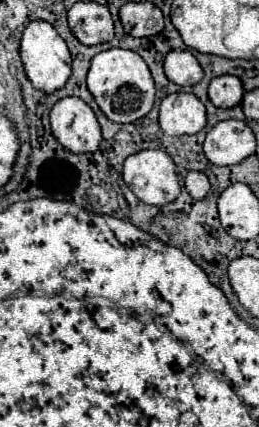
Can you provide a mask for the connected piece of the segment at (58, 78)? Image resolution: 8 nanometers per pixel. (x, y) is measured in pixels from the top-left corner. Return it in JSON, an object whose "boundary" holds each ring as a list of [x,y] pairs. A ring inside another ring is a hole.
{"boundary":[[[33,20],[21,38],[21,60],[27,72],[27,78],[33,82],[35,88],[43,92],[55,92],[65,86],[67,78],[71,76],[71,54],[65,44],[65,40],[59,36],[59,32],[43,20]]]}

